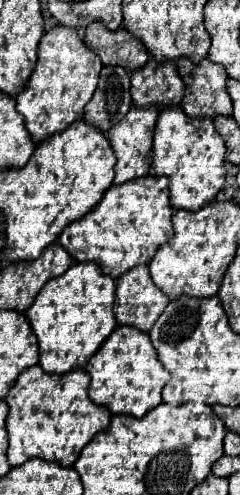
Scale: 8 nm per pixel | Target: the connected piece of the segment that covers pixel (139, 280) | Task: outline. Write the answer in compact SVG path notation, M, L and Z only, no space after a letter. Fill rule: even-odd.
M139 264L131 268L119 276L115 284L117 290L113 312L117 324L129 324L143 332L149 332L169 302L169 298L153 284L149 266Z

